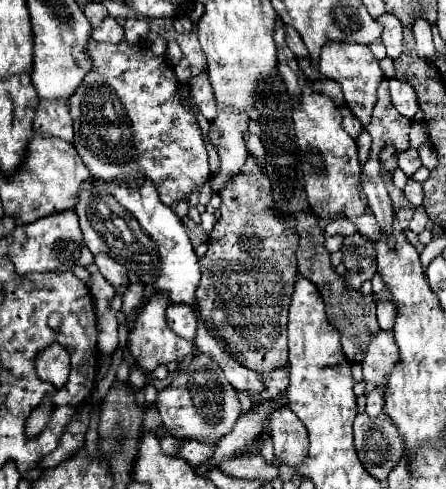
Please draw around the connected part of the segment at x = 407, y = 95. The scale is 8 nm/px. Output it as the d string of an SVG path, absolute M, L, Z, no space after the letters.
M397 77L387 79L387 81L389 81L391 99L393 99L395 109L397 109L403 117L413 119L413 115L415 115L415 113L417 113L417 109L419 109L415 89L413 89L407 81L401 81L401 79L397 79Z

